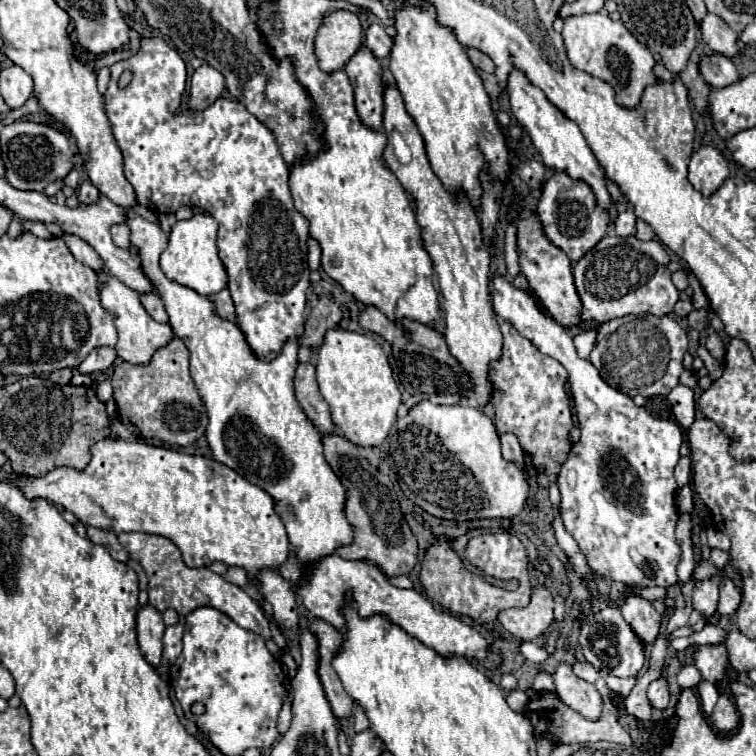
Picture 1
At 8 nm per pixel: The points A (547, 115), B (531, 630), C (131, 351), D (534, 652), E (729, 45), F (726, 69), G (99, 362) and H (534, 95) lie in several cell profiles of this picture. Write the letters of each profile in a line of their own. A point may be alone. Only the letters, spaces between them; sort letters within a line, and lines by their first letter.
A H
B
C
D
E
F
G

